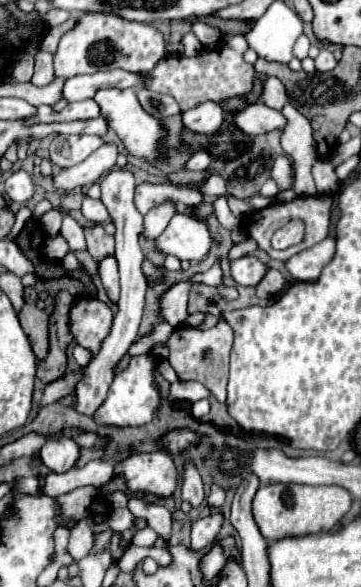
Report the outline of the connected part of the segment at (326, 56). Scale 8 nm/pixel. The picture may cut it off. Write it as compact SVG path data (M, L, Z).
M322 47L322 49L320 49L320 55L318 55L314 61L316 61L316 71L322 71L322 73L332 71L332 69L336 67L336 63L338 63L328 47Z

